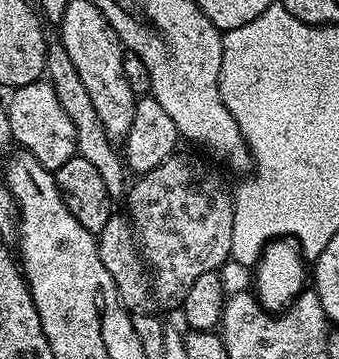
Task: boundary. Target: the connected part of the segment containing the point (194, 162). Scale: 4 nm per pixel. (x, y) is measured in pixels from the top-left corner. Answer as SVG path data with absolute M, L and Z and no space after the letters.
M182 151L134 181L125 201L143 241L142 245L140 239L151 270L154 300L178 308L202 273L218 270L230 258L235 211L232 194L211 166Z

